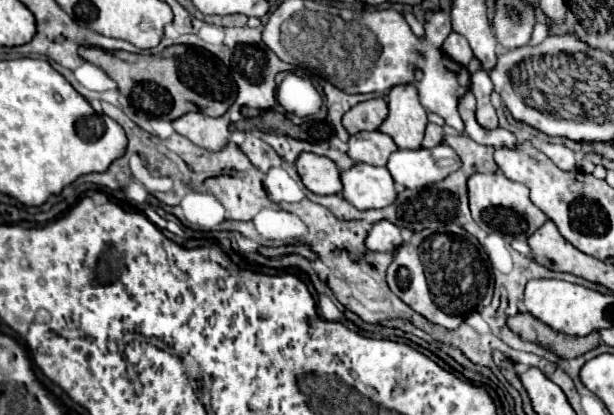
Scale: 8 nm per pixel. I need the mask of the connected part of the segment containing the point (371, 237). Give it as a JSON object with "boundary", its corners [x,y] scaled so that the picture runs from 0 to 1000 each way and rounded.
{"boundary":[[[619,530],[606,545],[593,588],[606,607],[642,607],[655,588],[651,549],[635,540],[632,530]]]}

